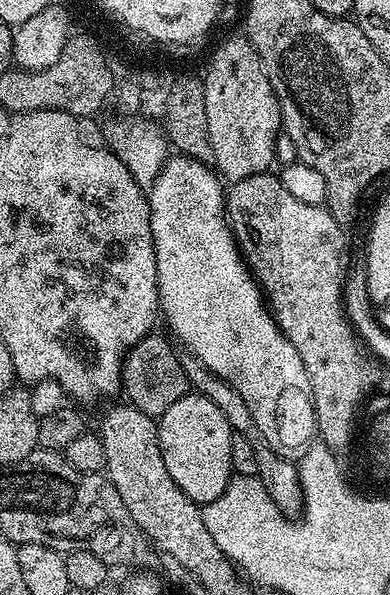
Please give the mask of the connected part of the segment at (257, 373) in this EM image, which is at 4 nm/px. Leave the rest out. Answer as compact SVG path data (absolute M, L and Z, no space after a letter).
M175 154L168 159L160 171L159 176L149 188L149 203L151 206L151 233L153 234L153 246L155 247L155 261L157 262L157 278L159 279L159 307L161 309L162 319L167 319L167 324L175 334L174 339L186 351L193 353L201 363L213 374L220 376L249 406L249 414L253 414L253 422L257 426L259 435L267 439L267 444L274 452L288 458L298 458L304 456L309 450L309 446L315 443L317 439L317 429L315 426L315 399L311 393L311 383L309 374L305 370L305 362L301 362L301 354L289 342L283 331L279 329L278 322L275 321L271 314L271 309L265 299L265 293L259 287L259 281L255 279L252 271L247 266L244 253L237 243L235 233L231 231L231 225L225 211L225 188L221 183L220 177L208 165L203 164L200 160L194 160L191 156Z

